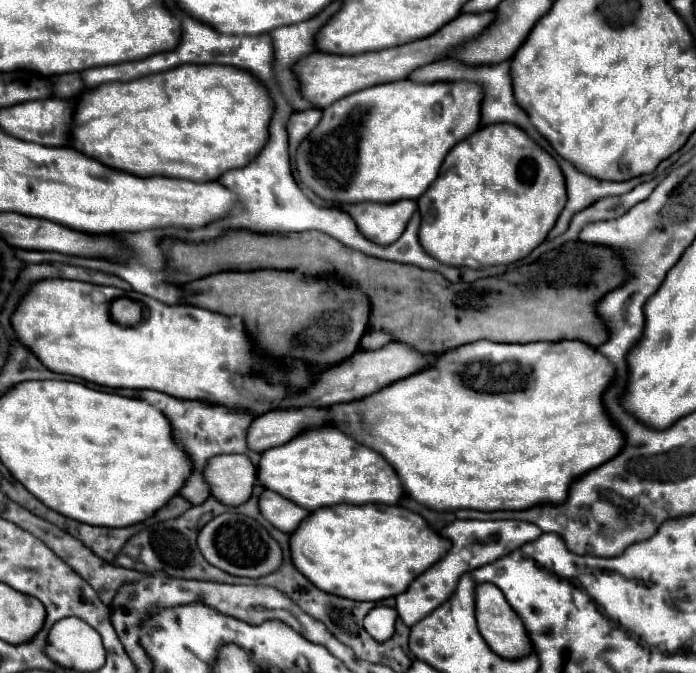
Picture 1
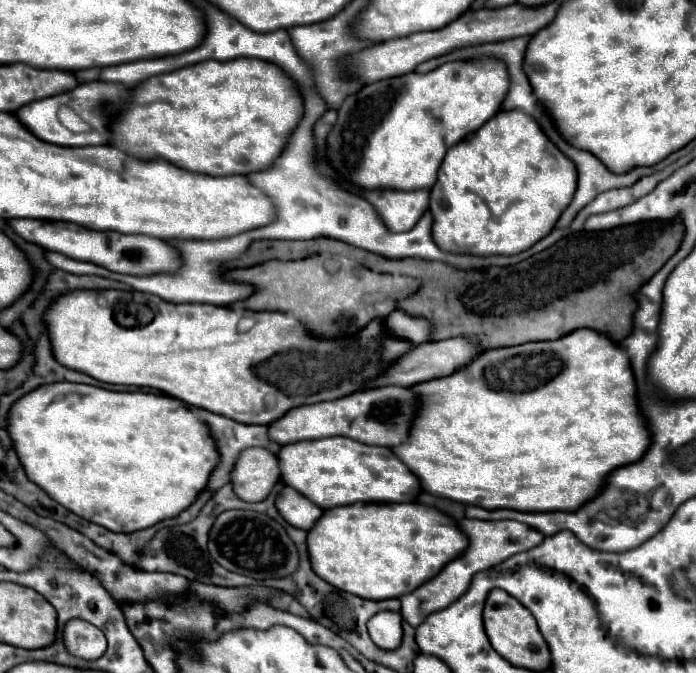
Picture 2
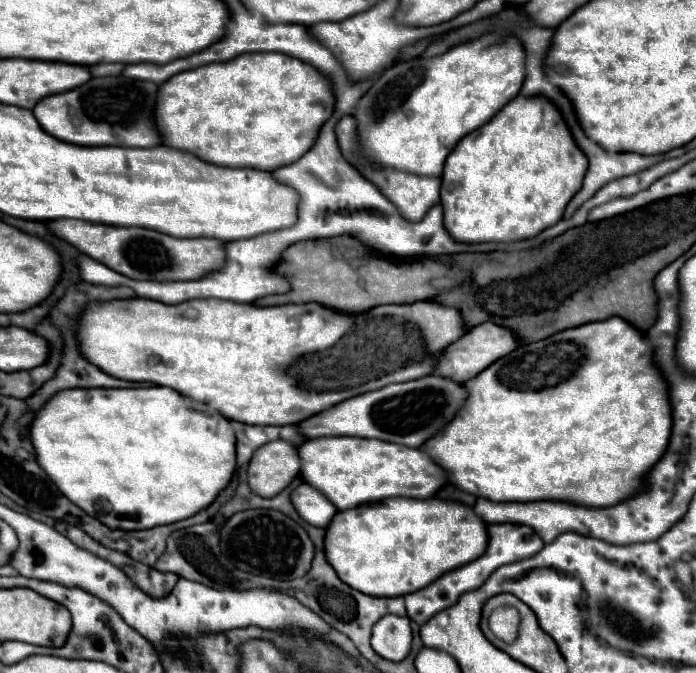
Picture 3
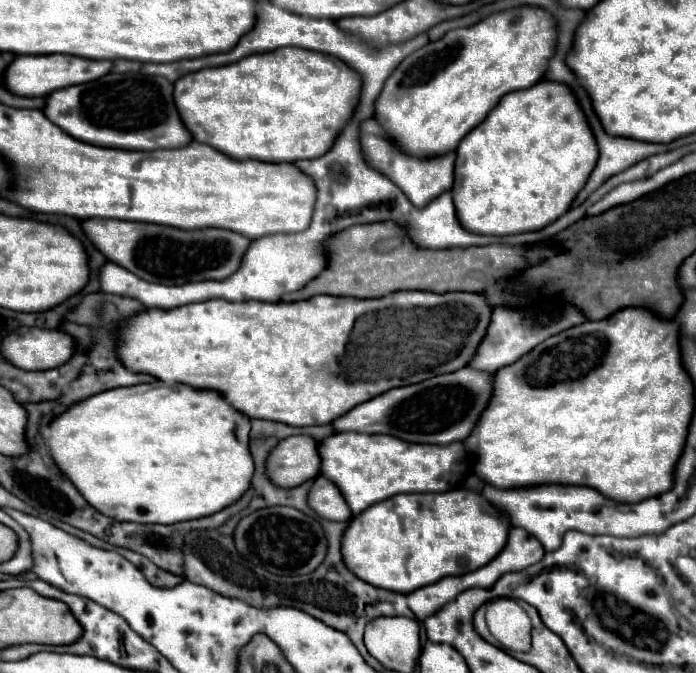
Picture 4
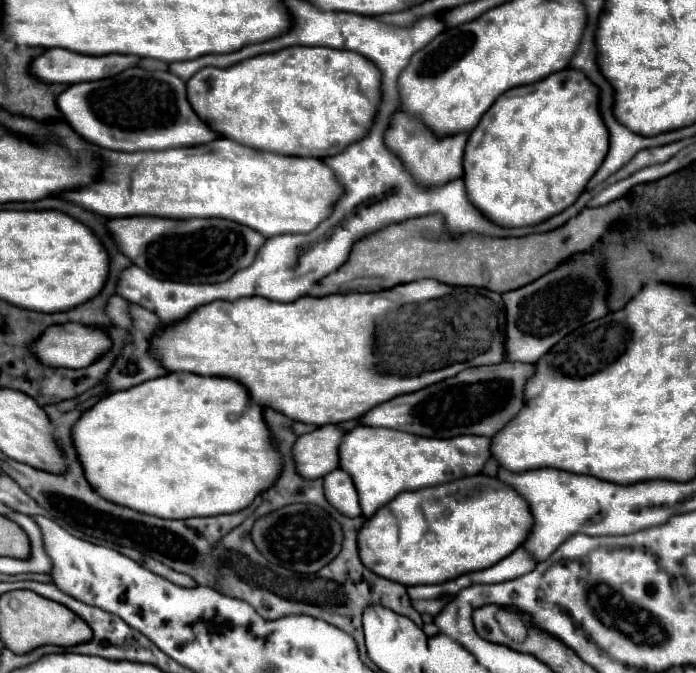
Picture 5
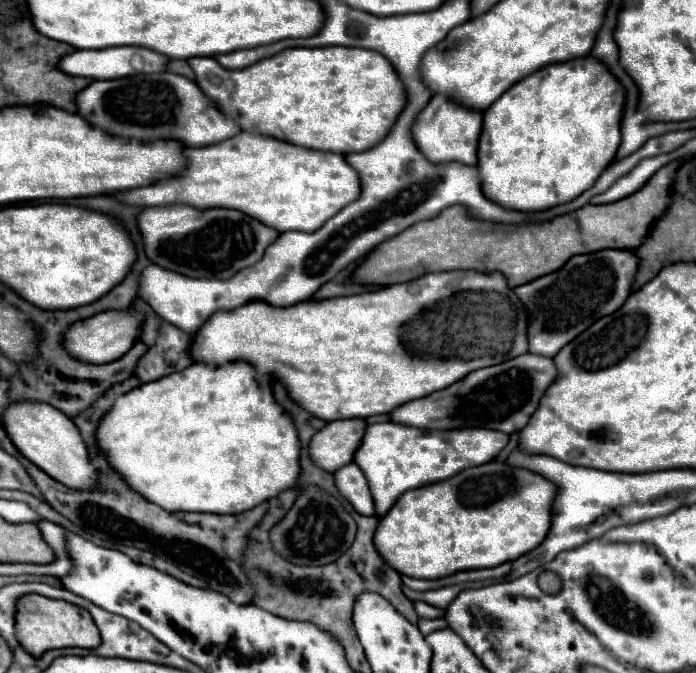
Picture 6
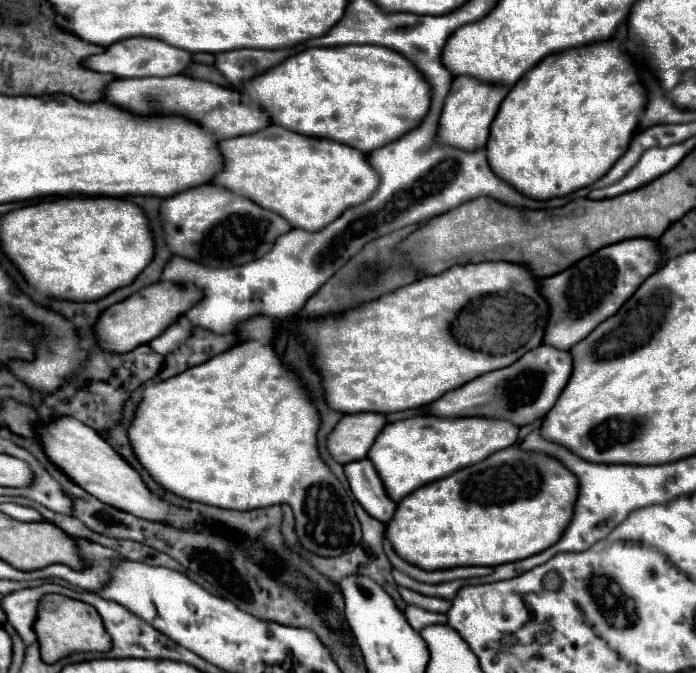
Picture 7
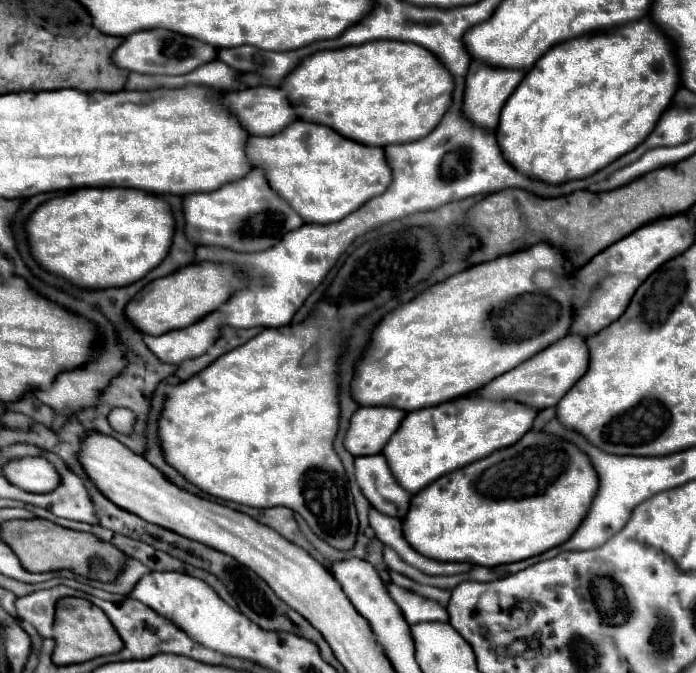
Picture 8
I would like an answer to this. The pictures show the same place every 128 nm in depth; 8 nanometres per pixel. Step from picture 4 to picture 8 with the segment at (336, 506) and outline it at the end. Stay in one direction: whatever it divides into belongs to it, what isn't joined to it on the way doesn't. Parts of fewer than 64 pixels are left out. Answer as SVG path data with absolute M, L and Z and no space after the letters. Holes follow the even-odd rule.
M384 454L356 458L356 480L376 510L398 518L408 514L412 494L396 482Z

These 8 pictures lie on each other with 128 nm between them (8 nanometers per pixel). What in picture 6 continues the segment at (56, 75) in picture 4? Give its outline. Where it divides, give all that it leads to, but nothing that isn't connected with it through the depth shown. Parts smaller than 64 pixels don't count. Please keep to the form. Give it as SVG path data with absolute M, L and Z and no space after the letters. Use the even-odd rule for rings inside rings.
M114 46L112 50L78 50L74 54L68 54L60 60L58 68L66 74L72 76L86 76L86 78L96 78L96 80L112 80L112 78L126 78L132 76L134 70L152 74L152 72L162 72L166 70L170 58L164 54L156 54L154 50L142 48L142 46Z

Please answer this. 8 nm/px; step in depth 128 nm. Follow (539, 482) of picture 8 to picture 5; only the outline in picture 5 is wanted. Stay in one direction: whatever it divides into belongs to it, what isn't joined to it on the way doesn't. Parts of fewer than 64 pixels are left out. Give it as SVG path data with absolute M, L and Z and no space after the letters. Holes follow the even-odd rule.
M474 474L448 484L420 488L414 492L398 494L388 506L380 508L372 518L368 518L364 530L358 534L360 556L364 566L370 566L372 572L392 578L404 586L416 584L436 584L458 578L460 574L484 570L494 566L518 546L522 546L532 530L532 512L528 502L506 482L496 476Z

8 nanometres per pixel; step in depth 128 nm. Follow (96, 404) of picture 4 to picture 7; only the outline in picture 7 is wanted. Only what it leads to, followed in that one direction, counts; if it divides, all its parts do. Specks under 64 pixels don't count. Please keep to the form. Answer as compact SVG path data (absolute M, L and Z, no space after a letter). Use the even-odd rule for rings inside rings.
M242 342L236 344L234 348L210 358L204 364L198 364L170 380L164 380L160 384L148 386L144 390L144 398L136 410L136 420L132 422L130 428L130 440L132 440L132 448L138 456L138 460L142 462L142 466L156 478L156 482L160 482L166 490L188 498L188 500L196 500L196 502L204 502L210 506L220 506L220 508L230 508L230 510L254 510L256 508L266 508L271 505L288 504L296 516L296 532L300 536L300 542L304 544L304 548L308 548L314 554L320 556L340 556L346 554L348 550L354 550L354 546L360 542L362 532L360 532L360 522L354 514L354 504L352 498L348 496L348 492L344 490L344 486L340 484L340 480L334 476L334 472L328 468L328 464L320 458L318 452L318 434L320 430L320 412L314 406L308 388L302 384L302 380L298 378L298 374L294 370L288 372L286 364L282 362L282 358L278 356L278 352L272 348L272 344L268 342Z

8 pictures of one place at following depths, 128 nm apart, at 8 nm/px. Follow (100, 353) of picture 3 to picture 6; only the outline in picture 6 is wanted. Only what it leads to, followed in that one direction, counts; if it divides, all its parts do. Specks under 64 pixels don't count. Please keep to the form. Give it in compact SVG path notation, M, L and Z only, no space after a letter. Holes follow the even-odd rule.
M452 270L452 272L436 272L436 274L426 274L422 278L416 278L412 282L404 284L392 284L386 286L378 292L366 292L366 294L356 294L356 296L344 296L344 298L332 298L332 300L320 300L320 302L300 302L290 308L276 308L276 306L266 306L264 302L252 302L246 306L240 306L236 312L216 312L196 334L194 344L190 352L196 356L198 362L206 364L224 364L224 362L234 362L240 358L246 358L252 366L256 366L262 374L276 374L282 378L286 384L290 396L304 406L308 412L314 416L332 422L332 420L342 420L342 418L368 418L374 414L388 414L396 410L398 406L424 398L436 390L444 390L444 386L450 386L452 382L458 382L460 378L468 376L472 370L494 366L500 362L506 362L512 356L524 354L528 348L528 312L520 298L512 292L508 286L508 280L502 272L476 272L476 270Z

